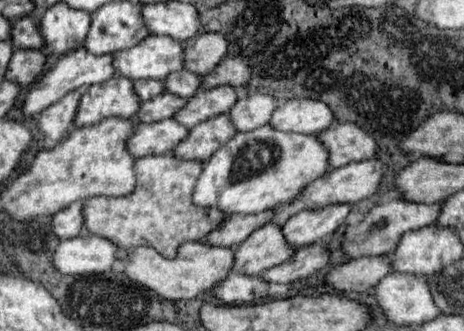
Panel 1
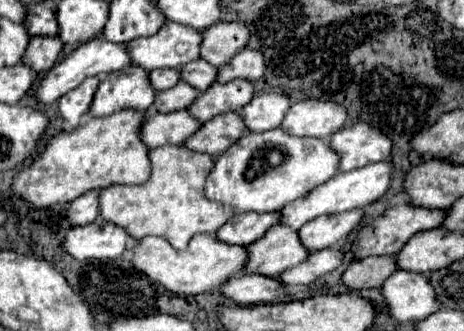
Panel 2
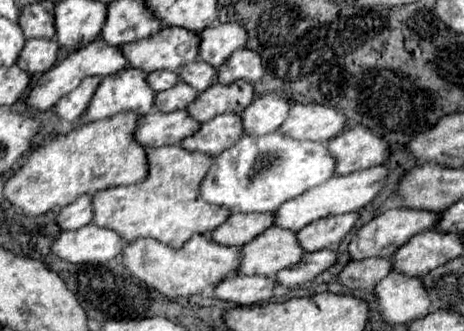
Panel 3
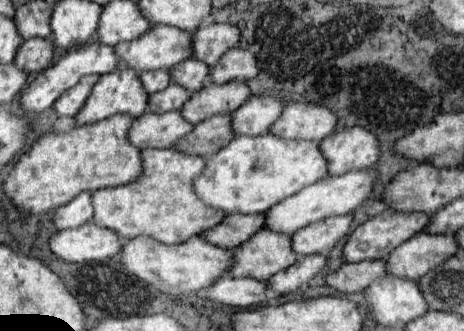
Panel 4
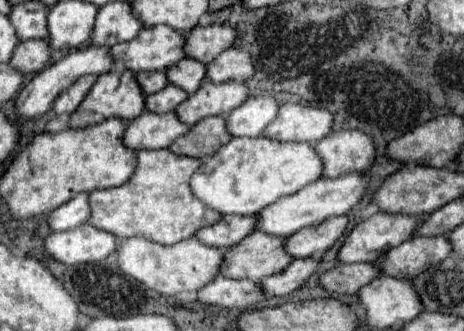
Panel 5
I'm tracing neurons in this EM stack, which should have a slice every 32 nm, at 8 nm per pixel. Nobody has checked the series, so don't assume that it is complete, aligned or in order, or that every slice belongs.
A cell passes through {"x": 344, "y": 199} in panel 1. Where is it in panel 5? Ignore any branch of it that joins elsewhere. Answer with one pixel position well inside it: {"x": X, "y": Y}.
{"x": 325, "y": 199}

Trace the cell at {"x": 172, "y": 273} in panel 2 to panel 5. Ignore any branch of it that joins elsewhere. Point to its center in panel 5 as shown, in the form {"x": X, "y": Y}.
{"x": 179, "y": 269}

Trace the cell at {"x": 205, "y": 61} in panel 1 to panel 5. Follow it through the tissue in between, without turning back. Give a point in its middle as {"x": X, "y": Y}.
{"x": 204, "y": 43}

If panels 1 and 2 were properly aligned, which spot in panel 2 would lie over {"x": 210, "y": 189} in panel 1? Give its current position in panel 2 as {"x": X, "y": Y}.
{"x": 225, "y": 183}

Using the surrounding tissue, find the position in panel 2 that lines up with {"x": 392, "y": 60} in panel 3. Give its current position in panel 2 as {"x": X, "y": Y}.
{"x": 390, "y": 59}

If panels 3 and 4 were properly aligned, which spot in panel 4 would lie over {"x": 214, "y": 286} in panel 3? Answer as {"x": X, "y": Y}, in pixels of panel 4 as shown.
{"x": 215, "y": 285}

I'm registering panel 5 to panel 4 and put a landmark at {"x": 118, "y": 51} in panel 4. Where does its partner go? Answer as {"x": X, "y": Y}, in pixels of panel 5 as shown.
{"x": 118, "y": 51}

